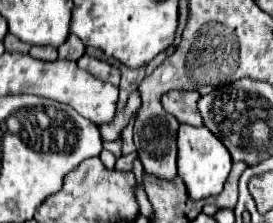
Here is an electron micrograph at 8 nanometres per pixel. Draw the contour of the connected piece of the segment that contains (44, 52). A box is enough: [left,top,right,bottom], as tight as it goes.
[30,46,58,60]

